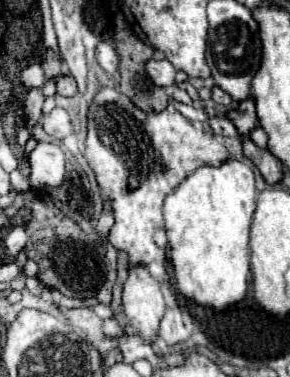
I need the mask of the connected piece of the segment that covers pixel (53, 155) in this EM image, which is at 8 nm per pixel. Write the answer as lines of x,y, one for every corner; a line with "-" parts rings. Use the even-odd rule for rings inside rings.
38,143
30,155
30,185
32,187
60,187
66,175
64,169
64,153
54,143

